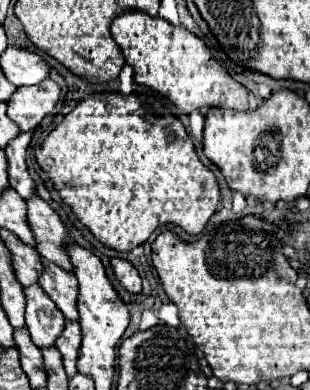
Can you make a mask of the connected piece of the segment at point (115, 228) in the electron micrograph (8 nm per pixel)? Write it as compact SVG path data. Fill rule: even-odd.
M105 92L81 100L35 150L35 158L77 220L103 246L117 252L129 252L145 244L153 230L163 224L175 224L187 234L201 234L219 204L219 186L213 172L197 158L195 146L179 118L171 116L169 108L153 94L123 96ZM45 160L53 164L47 166Z

